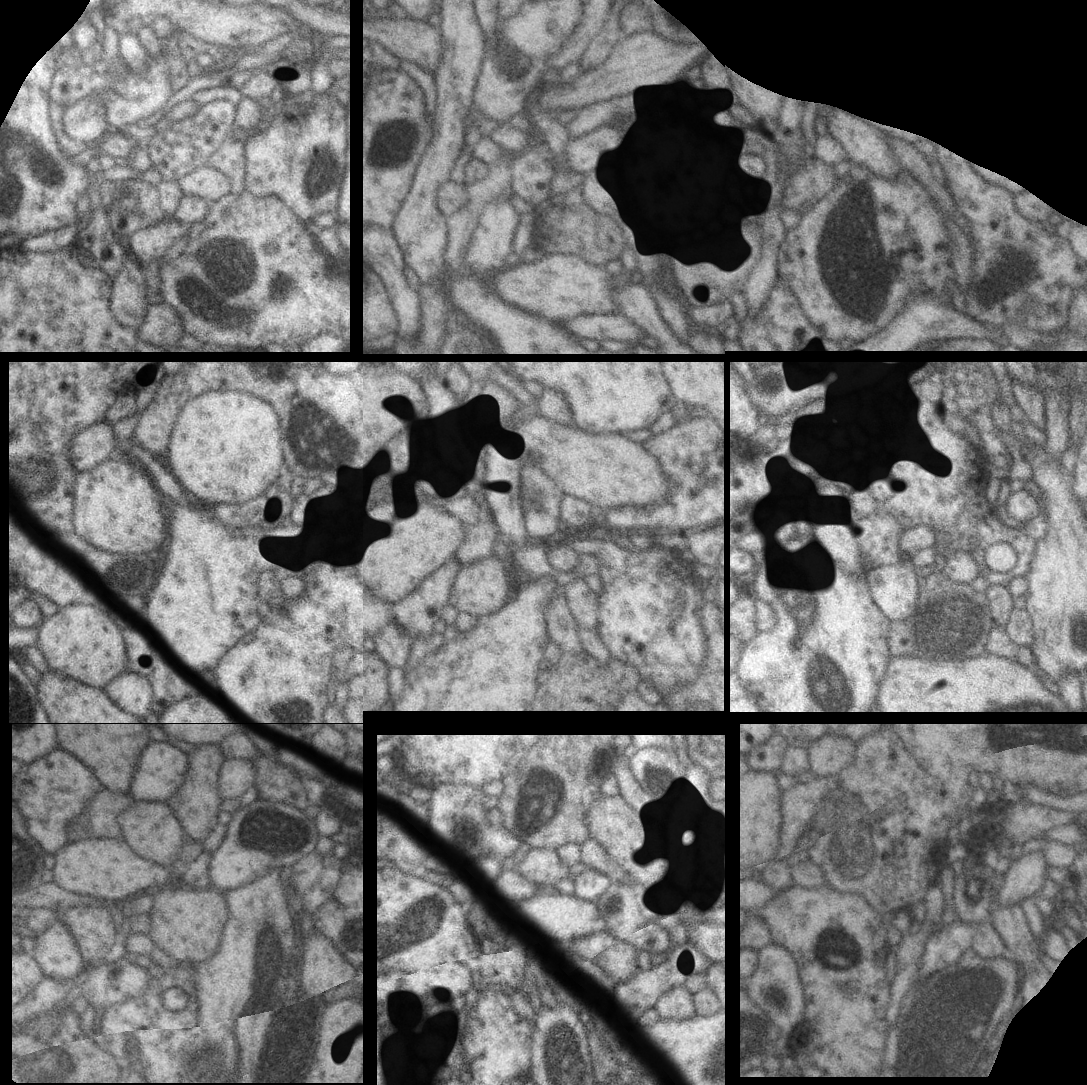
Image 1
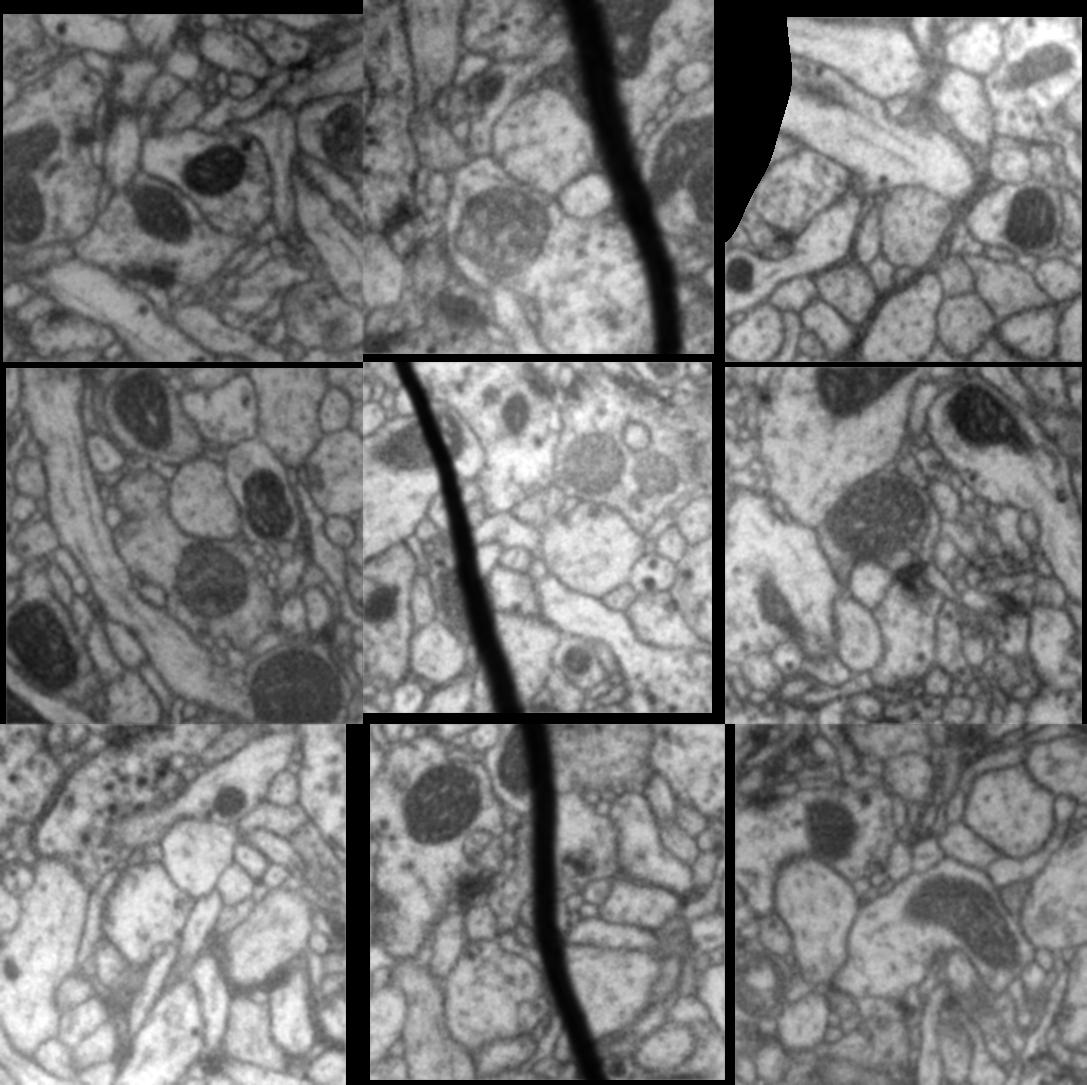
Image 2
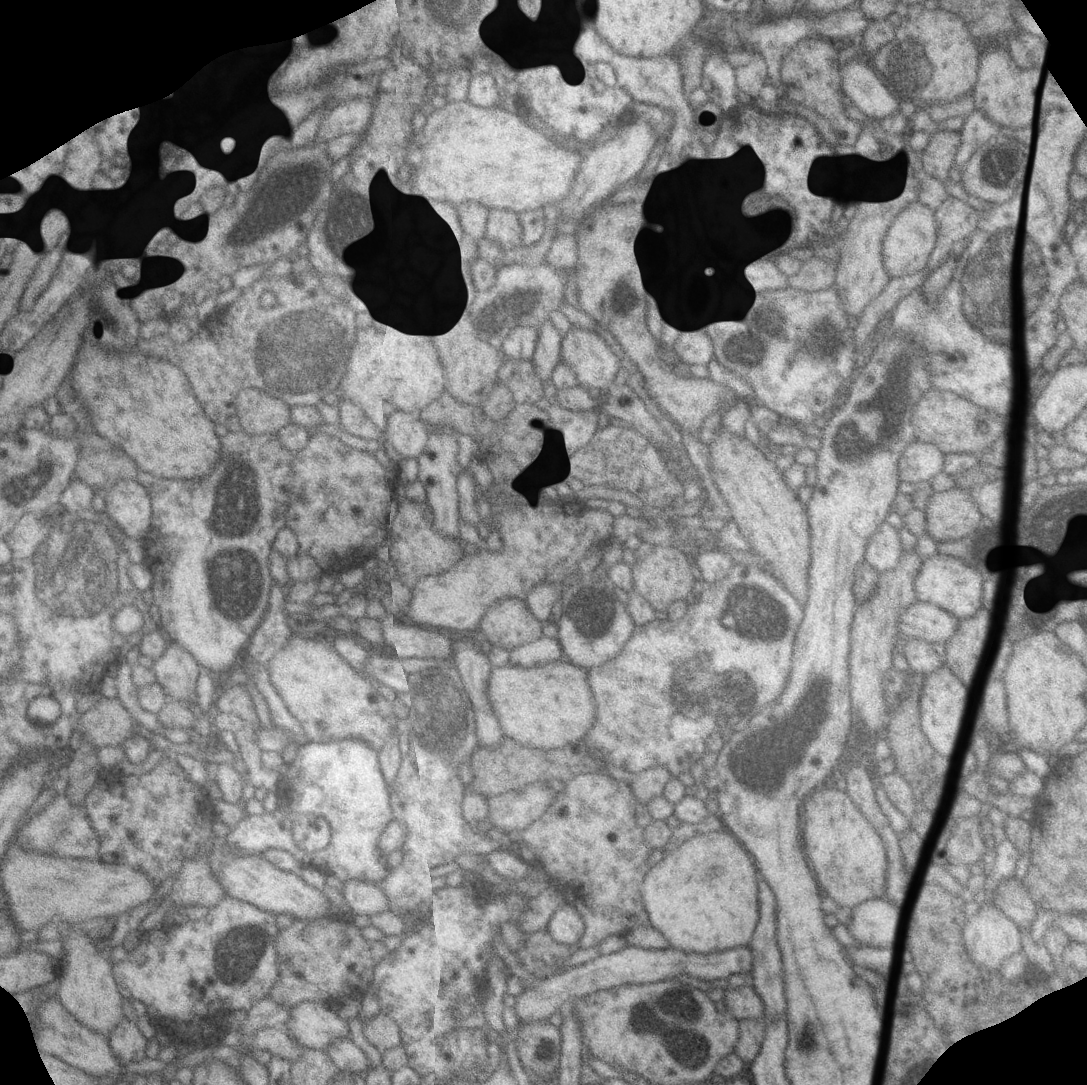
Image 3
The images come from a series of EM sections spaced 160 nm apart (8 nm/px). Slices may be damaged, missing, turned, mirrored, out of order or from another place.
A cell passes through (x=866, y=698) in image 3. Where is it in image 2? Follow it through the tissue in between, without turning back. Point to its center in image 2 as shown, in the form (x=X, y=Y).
(x=1009, y=290)

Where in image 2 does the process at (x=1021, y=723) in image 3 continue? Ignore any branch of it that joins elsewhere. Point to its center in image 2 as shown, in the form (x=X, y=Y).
(x=200, y=503)

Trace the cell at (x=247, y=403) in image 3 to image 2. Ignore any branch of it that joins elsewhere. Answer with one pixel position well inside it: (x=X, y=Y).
(x=695, y=522)

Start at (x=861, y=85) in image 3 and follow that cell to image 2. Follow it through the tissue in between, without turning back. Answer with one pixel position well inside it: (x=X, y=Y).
(x=801, y=1026)

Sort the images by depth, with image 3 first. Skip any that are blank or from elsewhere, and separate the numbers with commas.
3, 1, 2

